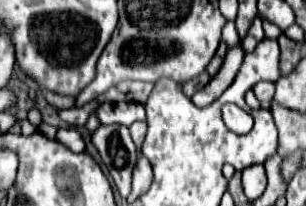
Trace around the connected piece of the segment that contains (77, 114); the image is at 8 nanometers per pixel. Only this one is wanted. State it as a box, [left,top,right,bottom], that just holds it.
[56,100,101,126]

